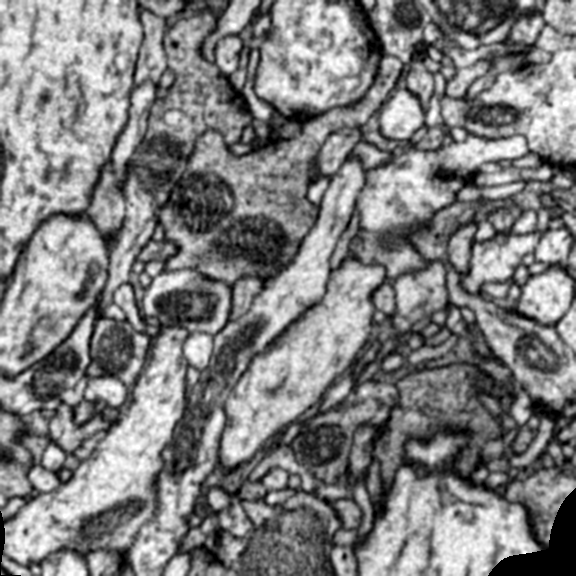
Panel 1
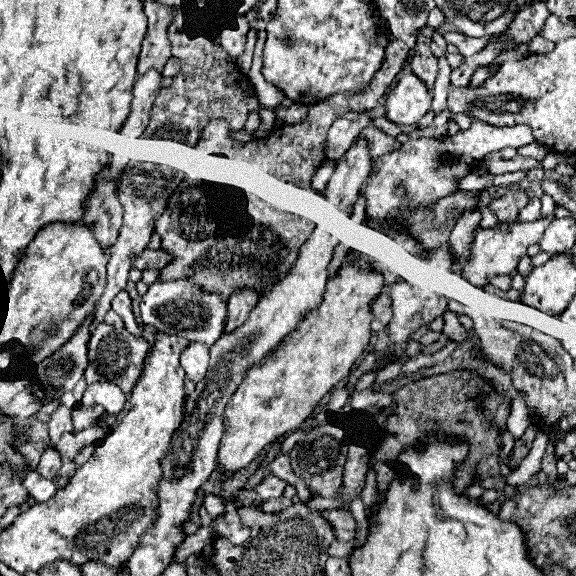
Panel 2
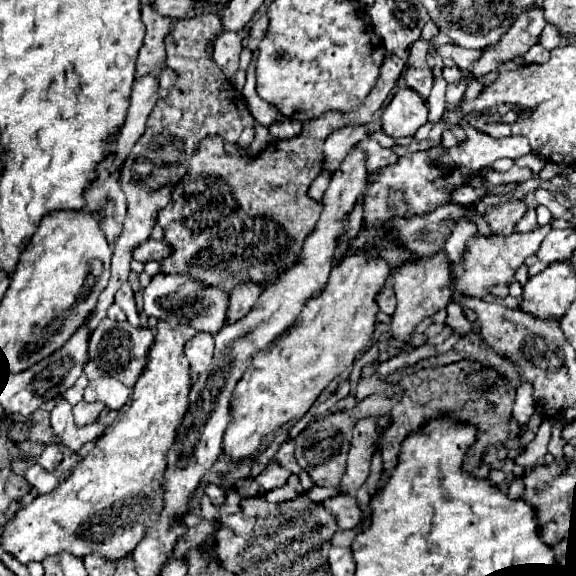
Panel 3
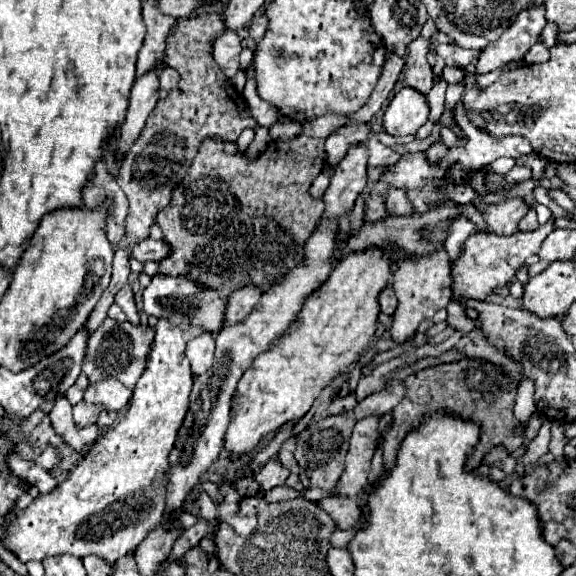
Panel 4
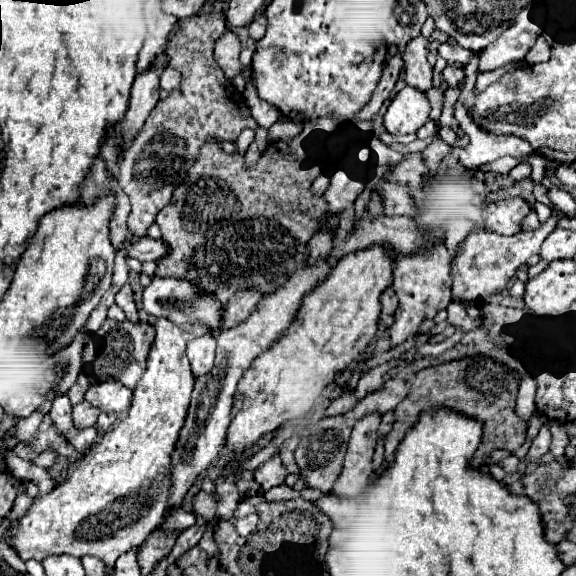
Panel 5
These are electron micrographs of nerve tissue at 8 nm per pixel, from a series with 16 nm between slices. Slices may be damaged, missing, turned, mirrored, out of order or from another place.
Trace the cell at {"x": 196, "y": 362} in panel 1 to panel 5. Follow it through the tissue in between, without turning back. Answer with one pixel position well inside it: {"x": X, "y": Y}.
{"x": 201, "y": 352}

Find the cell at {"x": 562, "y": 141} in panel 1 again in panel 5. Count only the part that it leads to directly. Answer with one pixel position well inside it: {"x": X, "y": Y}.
{"x": 553, "y": 104}

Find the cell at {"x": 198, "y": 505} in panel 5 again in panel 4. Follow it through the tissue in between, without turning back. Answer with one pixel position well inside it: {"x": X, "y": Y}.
{"x": 208, "y": 510}

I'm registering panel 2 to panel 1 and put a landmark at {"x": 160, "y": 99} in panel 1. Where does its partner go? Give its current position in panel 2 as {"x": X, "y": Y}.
{"x": 164, "y": 89}

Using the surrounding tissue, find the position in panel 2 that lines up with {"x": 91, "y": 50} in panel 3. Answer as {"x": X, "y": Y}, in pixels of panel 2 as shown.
{"x": 92, "y": 48}

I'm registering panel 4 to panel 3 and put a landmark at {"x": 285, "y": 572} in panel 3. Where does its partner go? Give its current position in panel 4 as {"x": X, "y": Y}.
{"x": 285, "y": 572}

